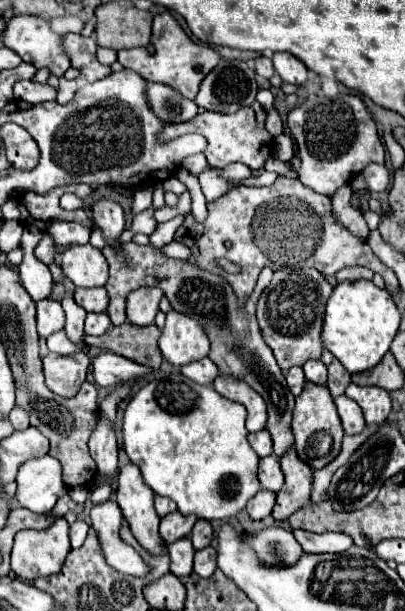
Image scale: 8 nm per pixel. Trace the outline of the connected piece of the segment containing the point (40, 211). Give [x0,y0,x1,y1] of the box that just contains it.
[22,184,92,226]

